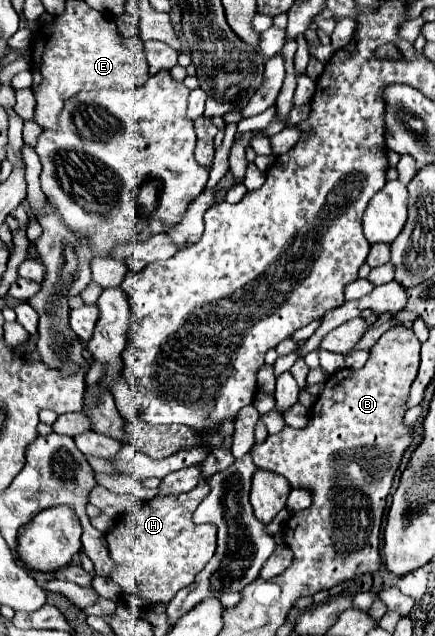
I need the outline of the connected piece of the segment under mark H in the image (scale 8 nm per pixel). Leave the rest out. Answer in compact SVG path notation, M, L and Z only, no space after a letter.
M201 479L199 485L181 495L157 495L145 505L121 517L105 535L109 557L115 569L109 579L121 587L121 601L139 611L157 603L169 603L173 595L191 585L217 547L217 527L213 523L195 525L193 511L209 495L211 487Z

